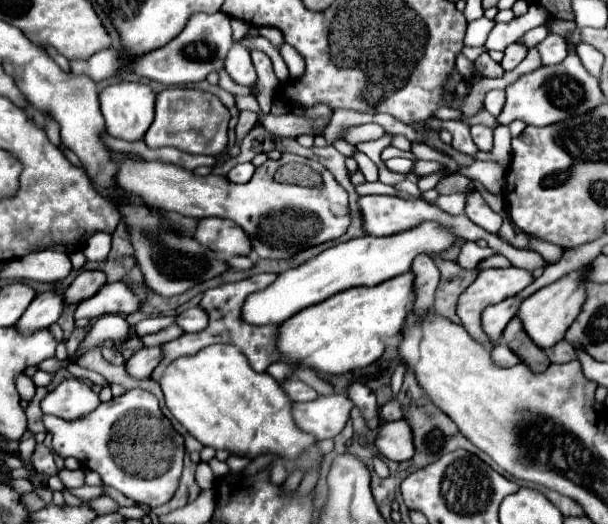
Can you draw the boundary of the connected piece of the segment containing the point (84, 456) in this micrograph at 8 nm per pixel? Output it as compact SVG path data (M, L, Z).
M131 389L121 397L101 403L95 411L75 421L43 415L43 425L53 435L53 451L57 455L79 459L83 467L97 471L105 485L117 489L125 497L151 507L159 507L173 499L181 479L185 445L183 437L161 413L153 393Z

